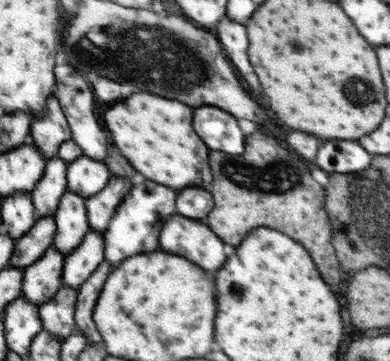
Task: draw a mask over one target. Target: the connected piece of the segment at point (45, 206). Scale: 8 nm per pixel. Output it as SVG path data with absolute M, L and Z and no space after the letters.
M61 157L48 162L45 177L32 192L39 218L53 218L60 210L63 197L70 189L69 166Z

